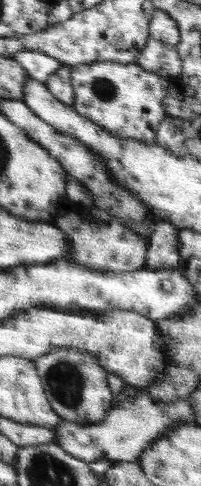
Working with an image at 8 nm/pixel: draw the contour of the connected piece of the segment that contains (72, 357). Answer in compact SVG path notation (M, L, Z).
M64 347L50 351L34 360L46 398L52 410L64 421L88 426L102 422L114 407L113 392L104 370L95 356L84 350Z

